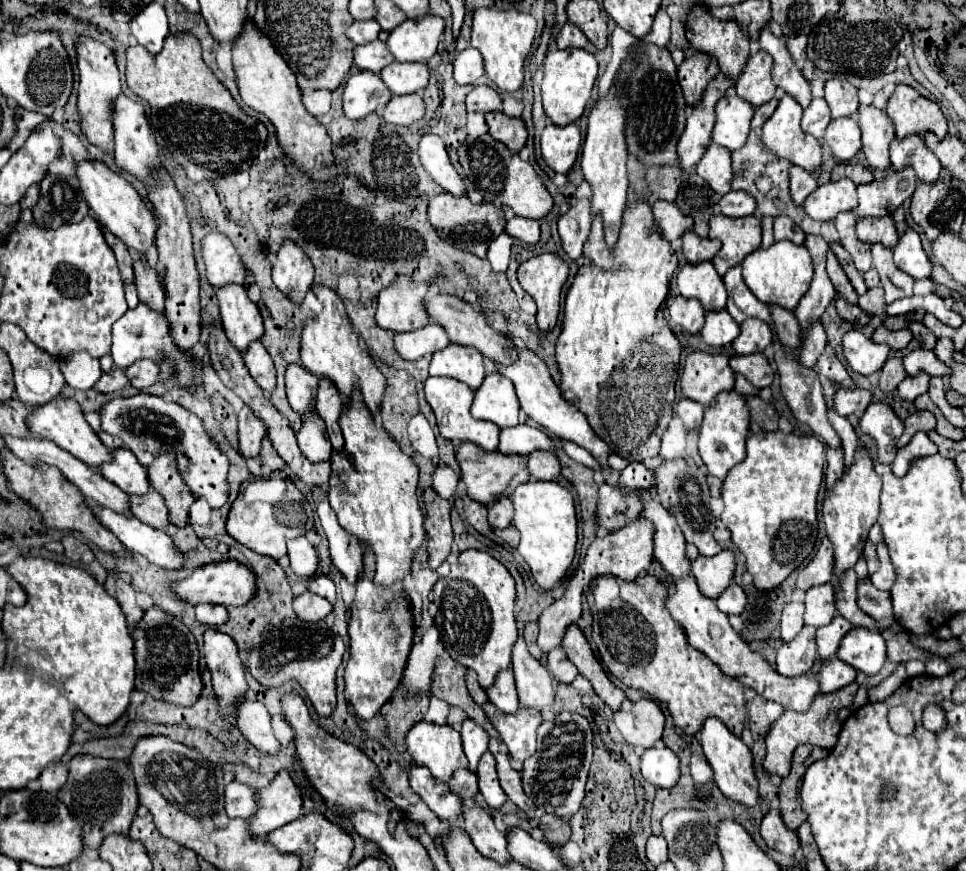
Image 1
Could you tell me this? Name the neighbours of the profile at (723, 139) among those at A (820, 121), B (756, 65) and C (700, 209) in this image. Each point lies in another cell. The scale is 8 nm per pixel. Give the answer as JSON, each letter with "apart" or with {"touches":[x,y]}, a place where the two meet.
{"A":"apart","B":{"touches":[745,100]},"C":"apart"}

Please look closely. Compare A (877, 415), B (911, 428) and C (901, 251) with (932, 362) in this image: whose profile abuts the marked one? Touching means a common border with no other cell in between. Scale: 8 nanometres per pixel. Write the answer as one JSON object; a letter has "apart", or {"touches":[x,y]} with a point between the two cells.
{"A":"apart","B":"apart","C":"apart"}

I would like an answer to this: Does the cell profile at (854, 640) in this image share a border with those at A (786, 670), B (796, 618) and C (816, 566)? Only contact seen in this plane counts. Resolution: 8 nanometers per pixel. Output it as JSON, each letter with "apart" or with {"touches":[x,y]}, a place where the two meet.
{"A":"apart","B":"apart","C":"apart"}

